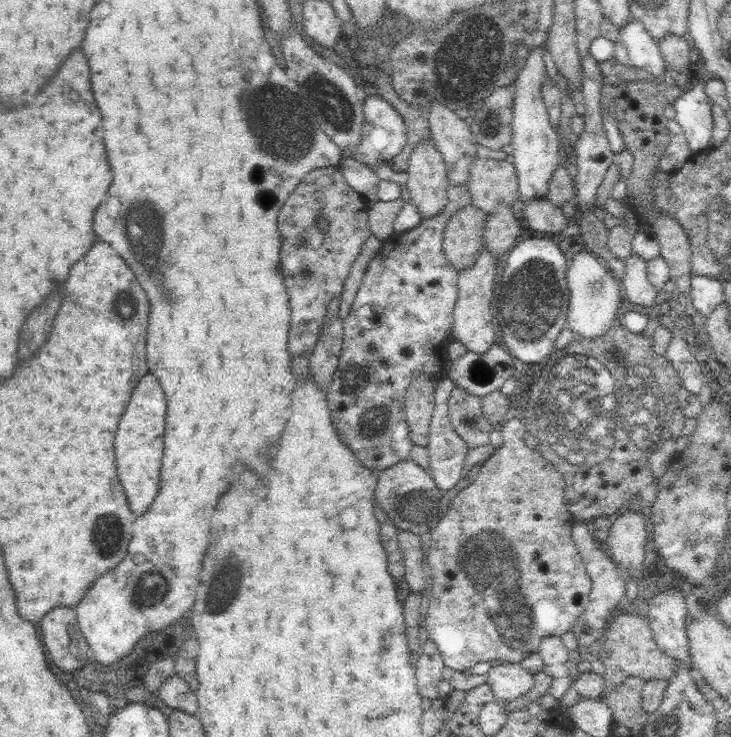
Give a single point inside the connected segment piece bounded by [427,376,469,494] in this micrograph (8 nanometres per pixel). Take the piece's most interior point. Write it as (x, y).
(447, 451)

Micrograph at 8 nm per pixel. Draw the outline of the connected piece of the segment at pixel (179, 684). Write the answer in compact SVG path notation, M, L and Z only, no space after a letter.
M173 674L167 682L161 684L161 688L157 690L157 696L171 708L171 710L183 710L187 714L197 714L199 704L197 704L197 696L195 692L189 688L189 684L181 678L177 678L177 674Z

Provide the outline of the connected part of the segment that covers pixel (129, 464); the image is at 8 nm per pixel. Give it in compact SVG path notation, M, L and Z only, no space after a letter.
M145 374L137 388L133 390L129 404L125 406L125 412L119 420L119 428L115 434L115 460L117 460L117 476L125 490L129 510L139 516L147 510L151 500L155 498L159 490L159 464L161 464L161 436L165 426L165 412L167 402L163 398L163 392L155 380L153 374Z

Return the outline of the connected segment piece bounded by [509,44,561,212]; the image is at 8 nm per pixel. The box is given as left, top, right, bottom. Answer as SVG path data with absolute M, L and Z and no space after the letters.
M541 44L539 48L533 48L533 52L527 56L517 80L515 80L515 94L513 94L513 116L511 116L511 156L509 160L513 162L515 174L517 174L517 194L519 200L523 202L523 212L525 212L525 204L533 202L533 200L547 200L547 184L553 176L553 172L557 170L557 166L561 166L559 162L559 136L557 132L551 130L551 122L549 122L549 114L547 108L543 104L543 92L541 86L545 82L545 66L543 66L543 50L545 44Z

